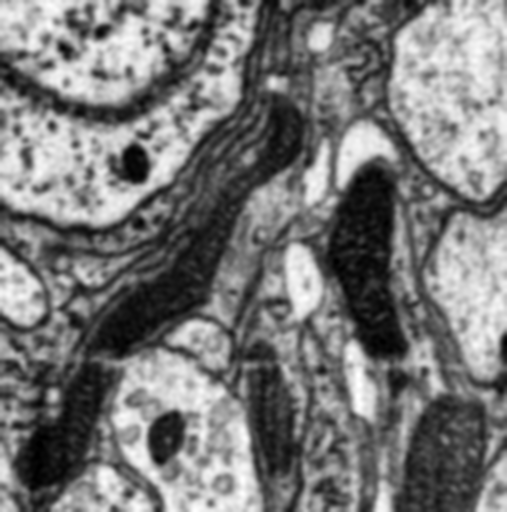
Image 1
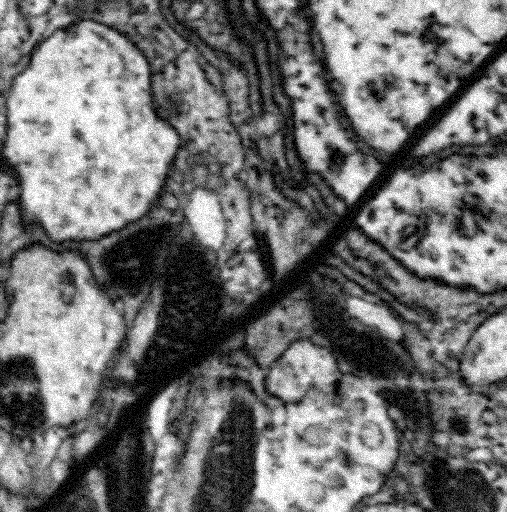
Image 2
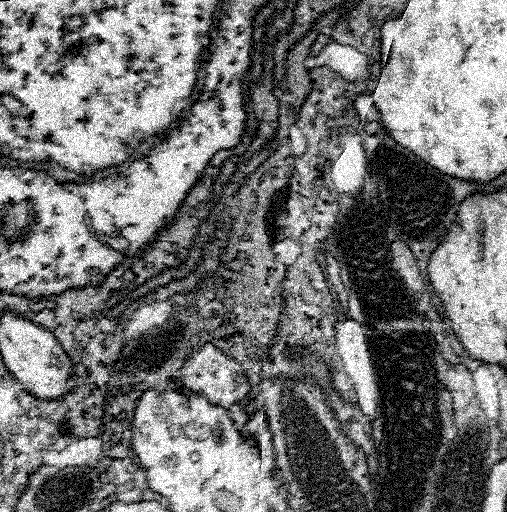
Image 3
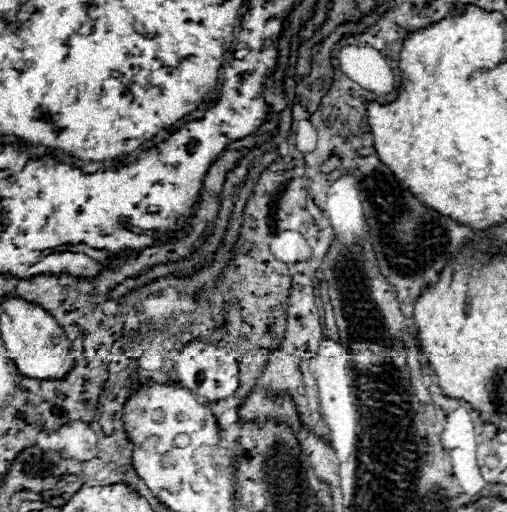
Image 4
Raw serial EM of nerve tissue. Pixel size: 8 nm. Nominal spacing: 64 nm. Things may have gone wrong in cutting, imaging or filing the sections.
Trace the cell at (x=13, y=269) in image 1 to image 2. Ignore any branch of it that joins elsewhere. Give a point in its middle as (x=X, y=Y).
(x=497, y=348)

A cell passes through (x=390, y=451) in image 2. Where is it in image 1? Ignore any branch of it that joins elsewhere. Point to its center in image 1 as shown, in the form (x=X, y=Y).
(x=177, y=427)

